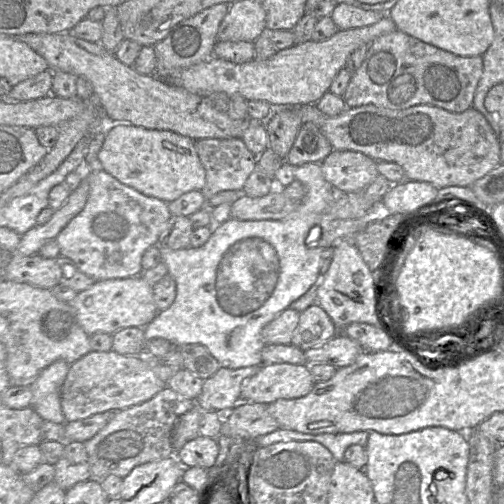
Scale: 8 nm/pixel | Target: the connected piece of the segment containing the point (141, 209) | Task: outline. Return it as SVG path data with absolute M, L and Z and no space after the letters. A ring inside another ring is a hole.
M100 167L87 168L84 178L89 183L89 195L84 208L55 238L60 247L60 256L71 259L81 272L97 281L123 279L142 273L141 260L144 252L158 245L158 239L172 216L168 204L148 197L120 183Z

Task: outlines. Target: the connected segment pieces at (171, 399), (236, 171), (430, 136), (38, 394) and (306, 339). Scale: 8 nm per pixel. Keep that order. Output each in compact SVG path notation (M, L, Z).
M166 386L150 400L122 410L116 410L110 421L91 439L84 442L89 459L90 479L102 481L110 475L125 478L136 466L168 457L175 457L171 445L172 432L178 419L195 406L195 400L186 398Z
M199 139L194 142L198 157L206 172L206 184L201 193L206 200L221 191L241 192L246 180L256 168L256 158L242 139Z
M315 104L297 107L301 122L315 124L327 138L333 150L356 151L375 161L386 161L400 165L407 180L426 182L437 189L458 186L470 187L475 181L496 168L500 161L500 142L484 116L474 108L462 113L453 113L442 108L421 104L405 110L390 110L374 105L346 108L336 117L322 113Z
M57 360L46 367L30 386L33 392L31 407L44 421L65 424L61 409L61 387L69 371L70 364Z
M314 303L300 313L291 344L306 351L334 337L339 331L319 304Z

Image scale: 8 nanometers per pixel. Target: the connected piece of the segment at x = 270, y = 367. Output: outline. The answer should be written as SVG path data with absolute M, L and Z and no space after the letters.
M262 364L256 374L241 384L241 401L270 404L278 399L295 399L307 395L316 383L310 365Z

